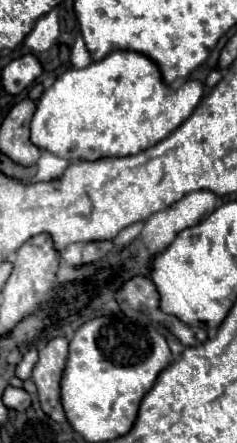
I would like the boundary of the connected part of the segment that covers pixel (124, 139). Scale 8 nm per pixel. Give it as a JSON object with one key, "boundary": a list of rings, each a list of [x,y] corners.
{"boundary":[[[115,50],[87,68],[69,68],[43,92],[31,120],[31,142],[73,162],[137,154],[183,124],[199,104],[203,90],[205,84],[199,80],[187,80],[175,90],[163,82],[151,58],[133,50]]]}

